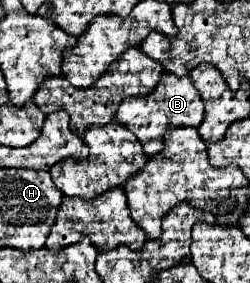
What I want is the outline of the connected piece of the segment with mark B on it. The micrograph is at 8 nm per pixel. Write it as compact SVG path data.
M168 71L162 73L162 79L154 87L152 95L124 99L116 113L116 121L126 125L138 137L146 155L156 155L158 151L162 151L162 137L168 127L186 127L186 125L198 127L202 119L204 119L202 99L194 83L190 83L190 77L188 75L176 77L174 73L168 73Z

